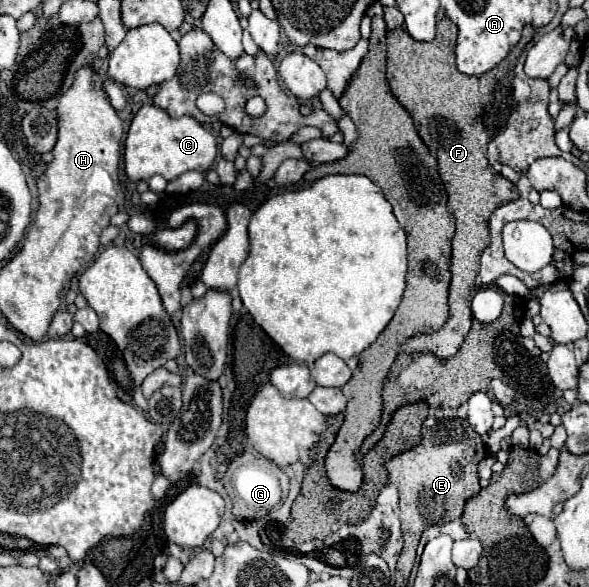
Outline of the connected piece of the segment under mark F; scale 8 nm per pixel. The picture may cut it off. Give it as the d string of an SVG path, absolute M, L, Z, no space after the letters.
M444 17L438 23L434 41L414 41L402 27L388 31L386 37L386 79L394 97L412 115L418 135L436 157L438 173L448 193L448 207L456 217L456 235L452 239L450 265L449 317L446 325L436 333L414 335L402 345L404 353L434 353L442 359L452 357L470 331L470 291L478 275L480 255L490 241L488 219L496 207L520 197L512 181L504 179L502 175L498 179L498 173L486 159L486 147L492 127L508 123L508 117L512 111L516 111L516 101L512 95L514 67L520 53L533 38L534 29L526 25L520 43L508 53L508 57L480 77L468 77L456 69L454 52L457 35L456 23Z

